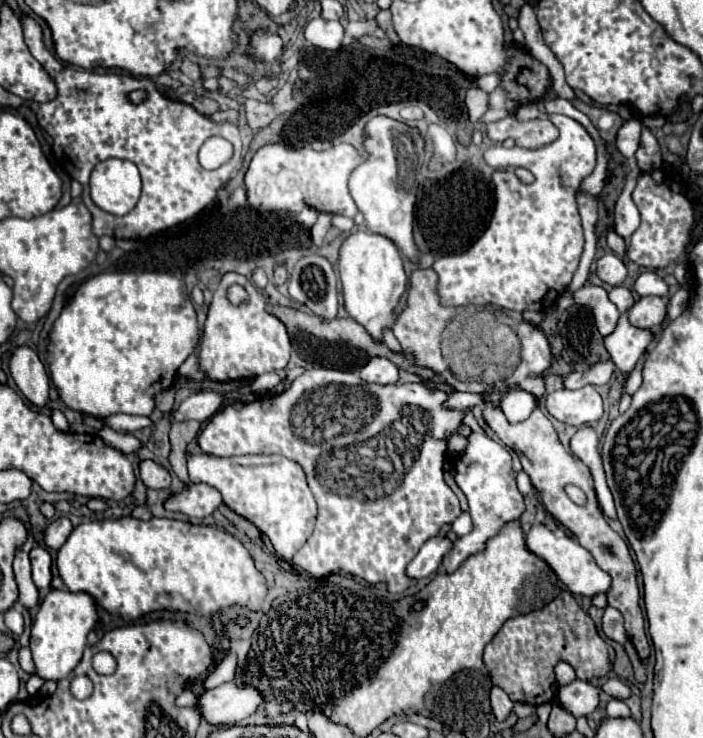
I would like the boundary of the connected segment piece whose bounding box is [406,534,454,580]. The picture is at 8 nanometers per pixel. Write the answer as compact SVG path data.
M448 534L432 536L420 548L420 552L414 556L414 560L408 564L406 574L412 576L412 578L416 578L416 580L436 574L438 568L440 568L440 564L442 564L442 560L444 560L444 556L452 552L452 546L454 546L454 540L448 538Z

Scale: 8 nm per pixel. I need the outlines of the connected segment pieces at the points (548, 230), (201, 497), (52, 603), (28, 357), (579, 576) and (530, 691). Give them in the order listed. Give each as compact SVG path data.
M552 114L550 120L560 128L560 138L542 150L542 158L550 158L546 152L554 152L552 172L546 168L546 174L540 174L538 178L538 210L542 208L546 214L538 214L536 218L532 216L530 220L524 220L524 214L508 214L502 218L504 222L500 222L502 232L496 232L492 240L478 240L464 254L446 254L444 258L436 258L432 268L438 274L436 294L442 306L494 304L502 310L514 312L546 312L572 282L584 248L576 190L596 166L596 142L592 142L592 136L584 126L568 116Z
M186 484L180 492L174 492L164 500L166 510L194 518L210 516L220 504L220 492L208 484Z
M50 590L40 602L38 616L32 626L30 650L36 664L36 674L44 680L60 680L68 676L76 664L82 660L86 638L100 622L96 600L86 592L68 592L68 590Z
M30 346L14 348L8 360L8 368L16 386L32 404L44 406L48 402L50 376Z
M532 524L530 530L526 532L526 546L532 554L542 558L560 578L560 582L572 592L572 594L582 594L592 598L594 594L608 592L610 588L610 576L600 570L592 558L592 554L582 548L574 538L570 536L556 536L552 530L548 530L544 524Z
M568 590L560 592L560 596L556 596L542 610L506 620L484 650L484 664L492 674L492 682L500 686L512 702L532 706L550 702L554 698L556 680L552 668L556 662L568 660L574 666L572 660L576 660L576 676L590 682L610 672L612 658L612 646L598 636L592 618L578 606Z

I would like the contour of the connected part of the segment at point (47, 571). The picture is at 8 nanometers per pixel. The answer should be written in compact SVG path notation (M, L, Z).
M36 546L30 550L32 560L32 580L40 590L50 590L52 582L52 558L44 546Z

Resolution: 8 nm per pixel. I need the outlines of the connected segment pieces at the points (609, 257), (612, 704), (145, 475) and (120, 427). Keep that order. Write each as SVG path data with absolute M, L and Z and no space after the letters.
M604 254L596 260L596 276L610 286L622 284L626 278L626 272L628 270L626 270L622 258L618 258L616 254Z
M612 698L610 702L608 702L608 706L606 706L606 712L612 716L612 718L618 718L618 716L630 716L630 710L628 710L628 706L624 704L624 700L616 700L616 698Z
M140 460L140 478L148 488L170 488L170 472L152 460Z
M114 414L102 420L104 426L116 430L116 432L134 432L140 428L146 428L150 424L150 418L146 416L128 416L128 414Z

